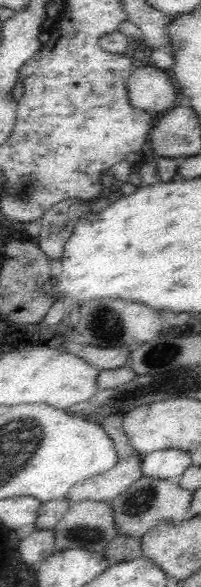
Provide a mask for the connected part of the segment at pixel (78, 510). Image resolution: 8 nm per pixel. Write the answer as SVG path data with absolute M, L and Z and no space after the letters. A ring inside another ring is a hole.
M81 500L71 503L55 525L54 547L56 551L86 548L102 553L117 534L109 501Z

